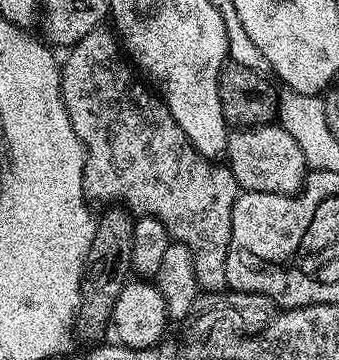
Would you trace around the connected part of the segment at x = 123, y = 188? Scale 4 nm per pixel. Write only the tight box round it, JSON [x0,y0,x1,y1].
[59,25,241,291]

